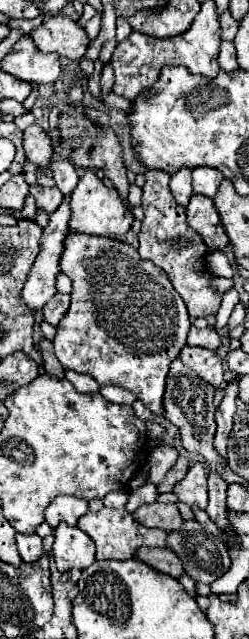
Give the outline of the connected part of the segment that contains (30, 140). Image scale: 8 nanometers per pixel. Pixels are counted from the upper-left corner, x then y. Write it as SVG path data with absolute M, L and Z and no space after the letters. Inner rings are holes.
M31 124L23 132L23 148L25 148L25 156L29 162L39 164L41 168L49 166L51 156L53 156L53 148L51 148L51 140L43 132L43 128L39 128L37 124Z

